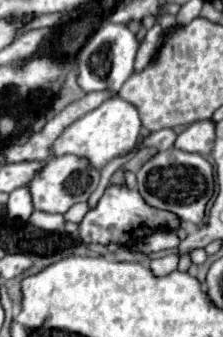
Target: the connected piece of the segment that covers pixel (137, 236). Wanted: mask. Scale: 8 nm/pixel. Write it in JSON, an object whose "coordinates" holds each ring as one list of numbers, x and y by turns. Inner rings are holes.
{"coordinates":[[114,184,114,186,108,186,102,198,98,200,98,204,86,212,86,216,78,224,78,238,84,244,96,242,102,246,108,246,108,244,134,246,136,242,144,240,156,230,162,230,162,228,178,230,178,226,180,226,180,218,176,214,150,206,136,188,128,188,126,184]]}

